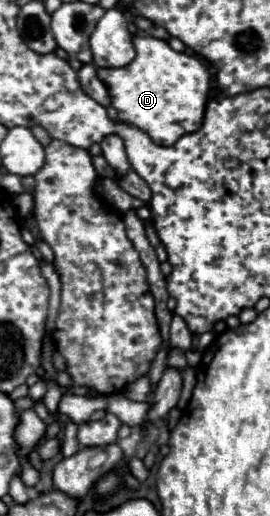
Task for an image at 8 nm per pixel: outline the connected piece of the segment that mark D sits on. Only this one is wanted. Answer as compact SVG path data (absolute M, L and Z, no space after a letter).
M150 35L134 37L134 47L136 59L130 65L120 69L98 69L98 77L104 81L120 121L136 125L148 133L154 143L170 147L182 135L202 127L210 73L200 59L174 51L162 39Z

